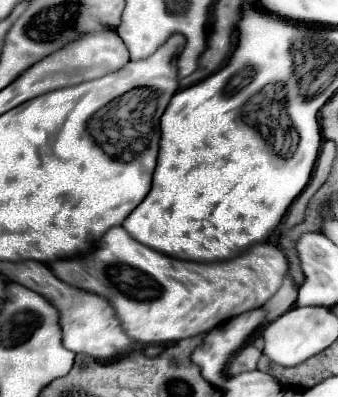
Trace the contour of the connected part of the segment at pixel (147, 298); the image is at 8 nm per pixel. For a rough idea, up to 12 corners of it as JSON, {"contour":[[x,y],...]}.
{"contour":[[111,228],[51,272],[167,344],[263,306],[287,260],[263,242],[185,262]]}

